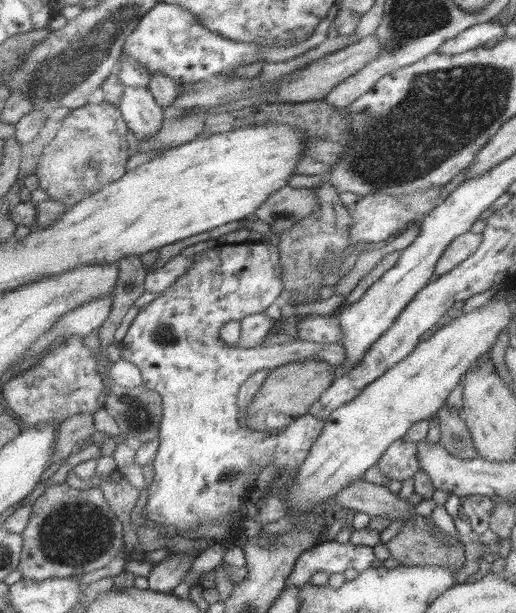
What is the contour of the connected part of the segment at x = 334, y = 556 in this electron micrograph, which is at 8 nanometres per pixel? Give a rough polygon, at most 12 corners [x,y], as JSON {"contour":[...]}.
{"contour":[[325,540],[305,551],[287,580],[303,588],[319,571],[373,567],[373,546]]}

